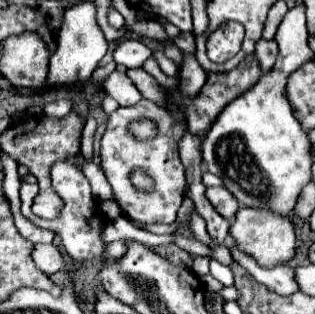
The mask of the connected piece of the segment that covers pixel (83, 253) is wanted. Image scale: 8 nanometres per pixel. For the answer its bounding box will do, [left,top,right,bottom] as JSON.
[20,162,104,262]

